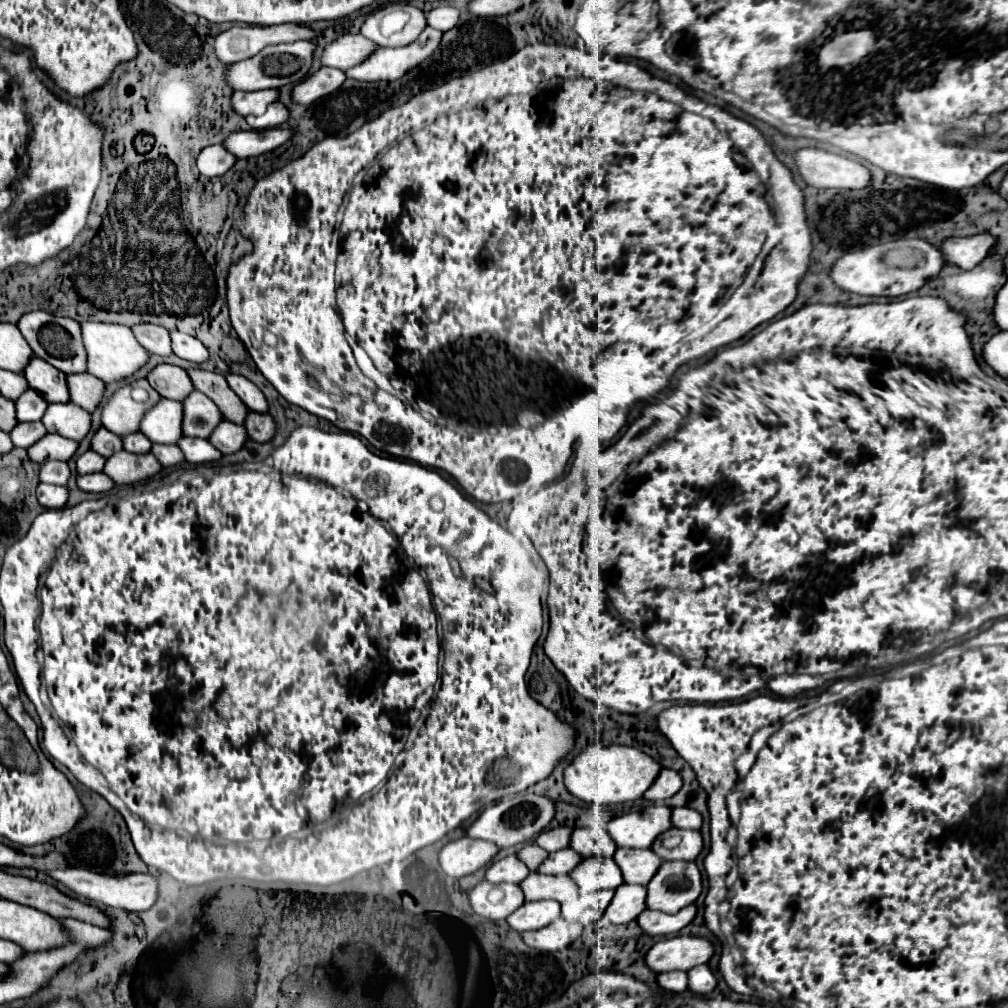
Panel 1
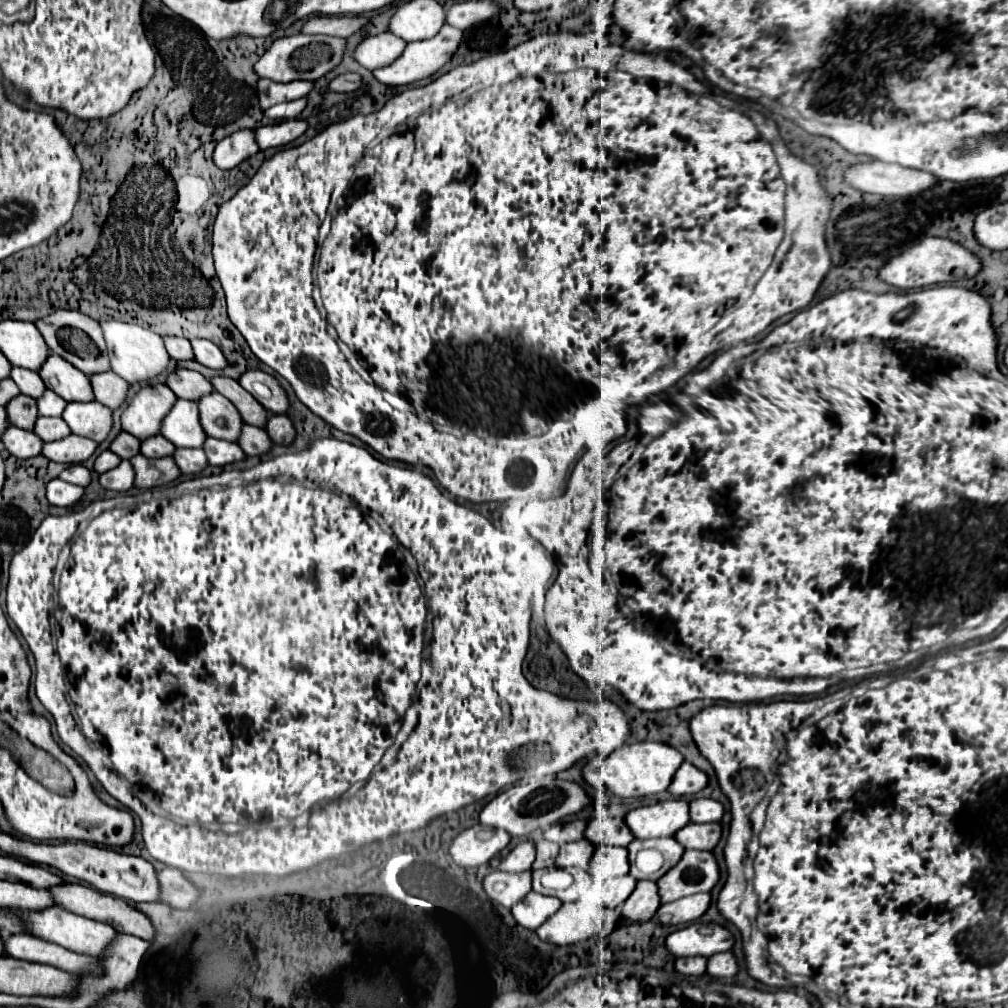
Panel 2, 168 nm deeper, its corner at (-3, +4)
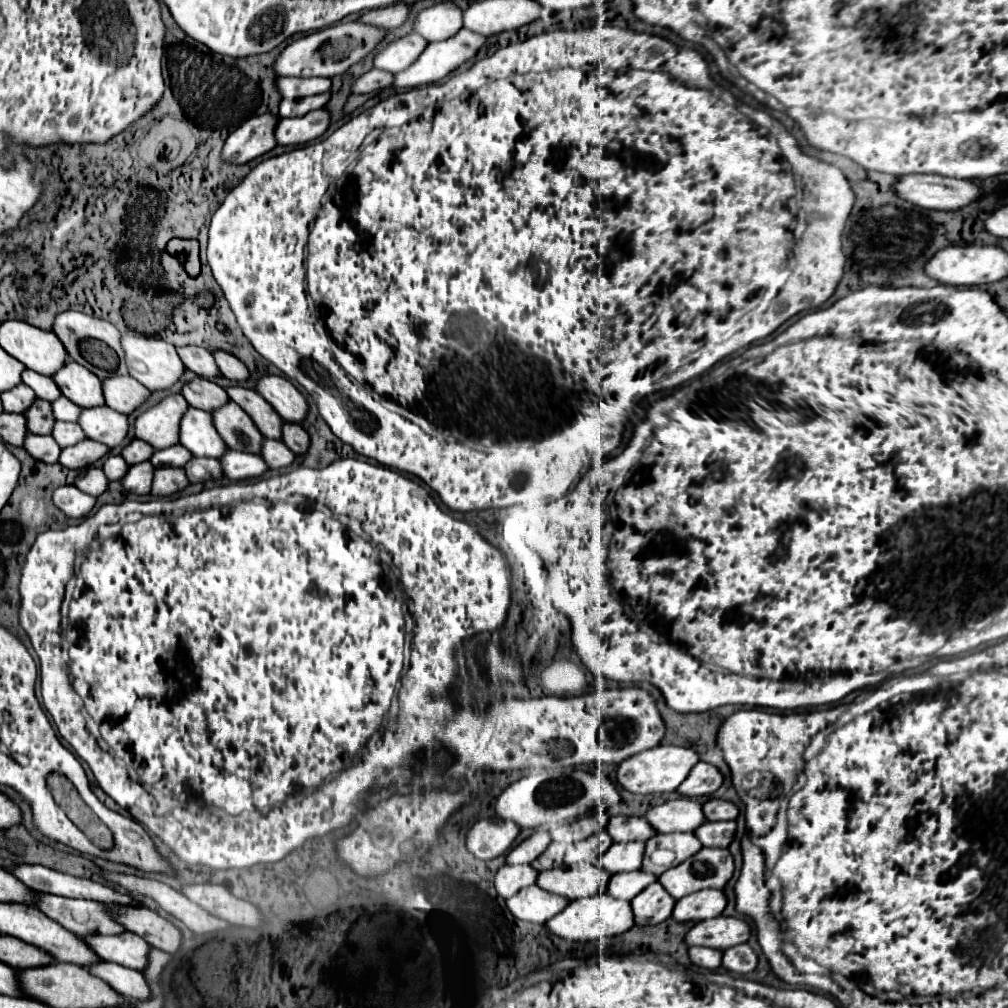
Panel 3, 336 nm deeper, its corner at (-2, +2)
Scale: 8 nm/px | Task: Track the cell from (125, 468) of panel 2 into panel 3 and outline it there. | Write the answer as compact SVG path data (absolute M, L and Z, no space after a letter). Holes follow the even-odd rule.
M150 461L138 463L138 465L132 465L128 469L128 473L122 479L122 485L132 493L148 495L150 493L150 485L152 485L152 477L154 477L154 467L150 465Z

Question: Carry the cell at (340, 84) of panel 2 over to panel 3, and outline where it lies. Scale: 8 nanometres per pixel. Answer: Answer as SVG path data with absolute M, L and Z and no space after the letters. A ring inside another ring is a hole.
M372 69L368 73L364 73L362 77L358 77L354 81L352 93L372 93L376 89L386 89L392 87L394 83L394 75L388 71L380 71L380 69Z

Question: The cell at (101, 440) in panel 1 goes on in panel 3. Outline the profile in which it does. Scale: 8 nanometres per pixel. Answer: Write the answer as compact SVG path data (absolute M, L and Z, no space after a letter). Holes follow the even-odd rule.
M134 439L128 447L124 447L122 451L122 457L128 465L134 465L134 463L142 463L142 461L148 461L150 459L150 453L154 453L154 447L148 445L146 441L142 439Z

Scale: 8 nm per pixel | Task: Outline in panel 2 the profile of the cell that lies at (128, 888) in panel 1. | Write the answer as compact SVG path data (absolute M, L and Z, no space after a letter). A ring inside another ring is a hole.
M175 867L161 869L157 873L157 879L159 879L159 891L161 891L159 901L161 903L167 903L167 905L179 907L179 909L187 909L199 897L199 891Z

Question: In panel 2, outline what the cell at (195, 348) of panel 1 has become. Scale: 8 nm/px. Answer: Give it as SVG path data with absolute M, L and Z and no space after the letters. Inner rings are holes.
M191 339L191 347L195 353L195 361L199 361L201 365L211 369L223 369L227 365L221 349L215 343L205 339Z

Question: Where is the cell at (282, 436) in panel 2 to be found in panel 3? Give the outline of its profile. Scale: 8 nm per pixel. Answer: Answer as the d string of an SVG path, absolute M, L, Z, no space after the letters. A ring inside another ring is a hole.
M284 423L282 441L284 441L296 455L306 453L306 449L310 447L310 437L308 437L308 433L302 429L302 425L298 425L298 423Z

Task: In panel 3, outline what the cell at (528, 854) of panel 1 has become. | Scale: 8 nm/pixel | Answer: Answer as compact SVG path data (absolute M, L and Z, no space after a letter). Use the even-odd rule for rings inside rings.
M550 843L550 847L532 865L538 871L546 871L546 869L560 867L562 861L564 861L564 847L558 845L558 843Z

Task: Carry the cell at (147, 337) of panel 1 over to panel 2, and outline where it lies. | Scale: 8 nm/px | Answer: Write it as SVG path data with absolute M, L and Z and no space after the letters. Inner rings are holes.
M165 335L163 343L167 347L167 353L173 359L193 359L193 349L191 343L185 337L175 337L175 335Z

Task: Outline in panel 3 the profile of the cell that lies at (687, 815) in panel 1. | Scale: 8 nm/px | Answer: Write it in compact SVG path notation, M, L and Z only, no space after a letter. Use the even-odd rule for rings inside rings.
M710 799L702 805L702 809L708 821L728 821L728 819L736 819L740 813L734 803L724 799Z

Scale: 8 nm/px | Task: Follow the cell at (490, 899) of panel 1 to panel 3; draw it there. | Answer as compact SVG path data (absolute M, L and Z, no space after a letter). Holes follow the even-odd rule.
M504 865L498 869L494 877L494 885L496 885L496 891L504 899L508 899L520 889L532 885L536 877L538 877L538 871L532 865Z

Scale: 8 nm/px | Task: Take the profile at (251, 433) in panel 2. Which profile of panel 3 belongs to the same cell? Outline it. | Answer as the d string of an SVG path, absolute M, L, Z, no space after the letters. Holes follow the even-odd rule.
M264 439L262 443L262 453L264 461L268 463L270 469L282 469L294 463L294 453L282 443L282 441L274 441L274 439Z

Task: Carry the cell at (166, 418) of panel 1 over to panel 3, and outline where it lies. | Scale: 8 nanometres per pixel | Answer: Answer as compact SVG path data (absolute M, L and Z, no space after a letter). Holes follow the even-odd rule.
M190 407L180 425L180 443L194 457L214 457L220 459L226 453L228 445L222 441L220 433L214 427L212 413Z

